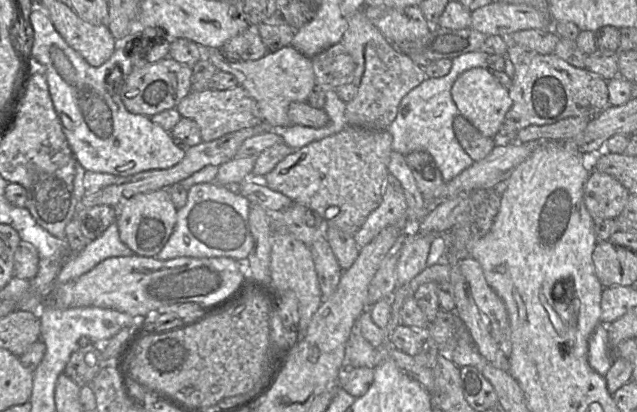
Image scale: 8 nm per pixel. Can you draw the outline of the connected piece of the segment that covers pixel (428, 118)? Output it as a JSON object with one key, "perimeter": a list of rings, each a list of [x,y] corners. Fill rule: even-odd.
{"perimeter":[[[482,51],[470,52],[452,59],[449,73],[440,78],[426,78],[402,99],[396,118],[387,131],[392,135],[392,150],[404,156],[414,151],[428,152],[446,183],[468,169],[474,161],[458,142],[453,121],[459,115],[451,97],[451,88],[456,78],[464,71],[486,67],[488,54]]]}

